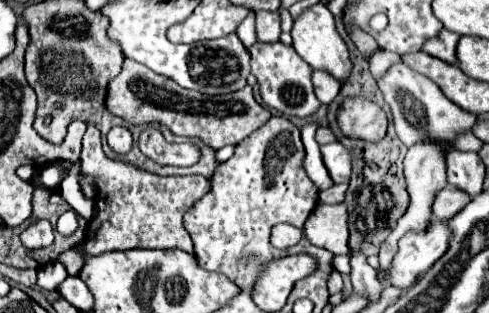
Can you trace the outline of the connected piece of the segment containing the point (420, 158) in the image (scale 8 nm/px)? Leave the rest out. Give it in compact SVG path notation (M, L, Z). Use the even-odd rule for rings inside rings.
M421 142L413 148L407 150L407 156L403 160L403 166L405 166L405 180L407 180L407 192L409 192L409 208L407 212L397 220L397 226L393 228L393 232L389 234L387 240L385 240L380 248L379 252L379 264L380 270L389 268L389 262L383 264L384 261L391 261L398 249L398 241L401 238L401 234L407 234L409 230L427 230L429 222L431 222L431 216L433 216L433 198L437 196L437 190L443 190L447 186L447 180L445 180L445 162L443 162L443 156L441 156L441 146L439 144L431 144L431 142Z

